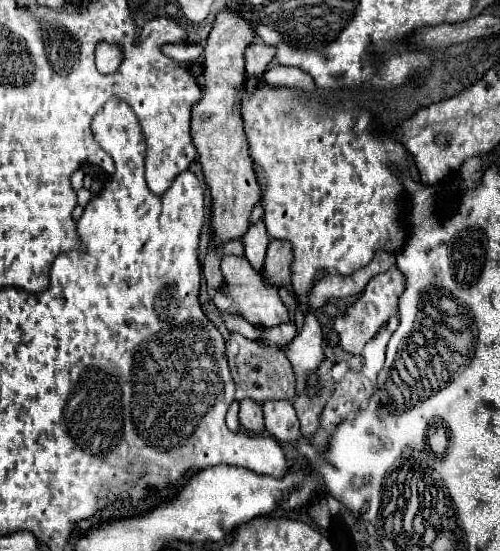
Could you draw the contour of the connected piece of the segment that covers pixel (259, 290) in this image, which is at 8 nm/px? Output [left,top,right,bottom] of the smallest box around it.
[213,255,287,327]

